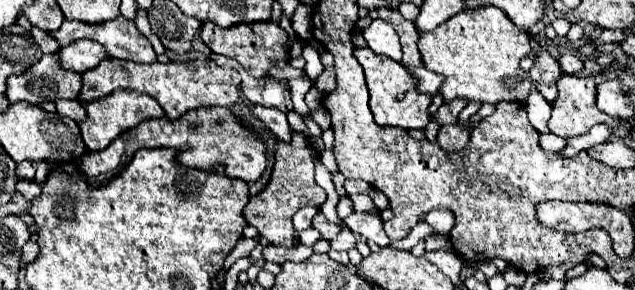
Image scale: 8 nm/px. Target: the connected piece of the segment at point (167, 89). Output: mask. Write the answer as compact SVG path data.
M108 57L100 67L82 73L82 89L78 91L78 101L96 101L104 99L116 89L136 89L142 93L152 95L162 109L166 111L168 119L178 119L190 109L198 107L230 107L238 101L238 87L240 75L232 67L218 67L214 61L186 61L186 63L134 63L126 59Z

